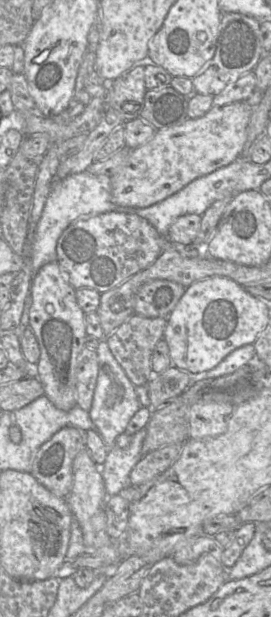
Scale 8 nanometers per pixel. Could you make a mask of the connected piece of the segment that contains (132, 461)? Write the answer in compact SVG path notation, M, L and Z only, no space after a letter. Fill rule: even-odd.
M146 427L132 436L130 445L126 448L114 446L108 450L105 462L100 466L108 496L119 494L124 488L131 486L130 473L143 457L143 442L146 437Z

